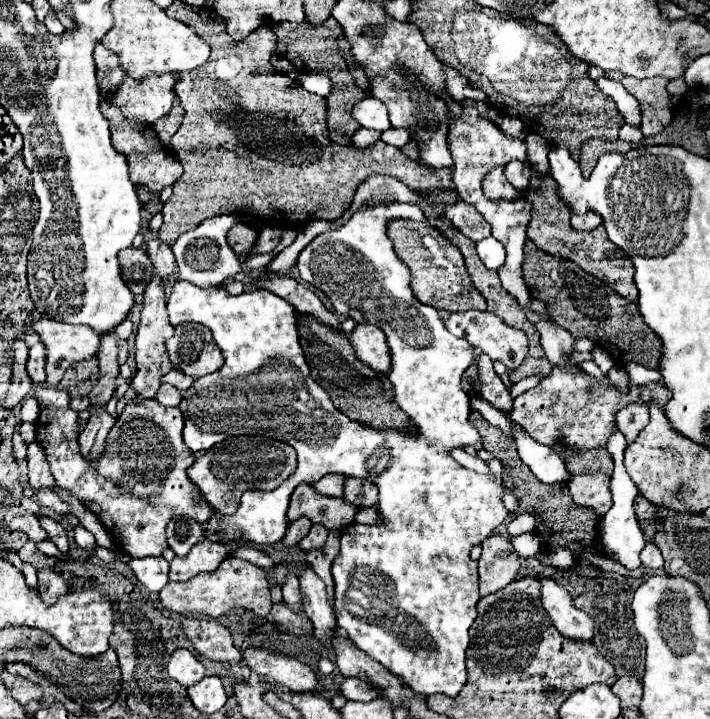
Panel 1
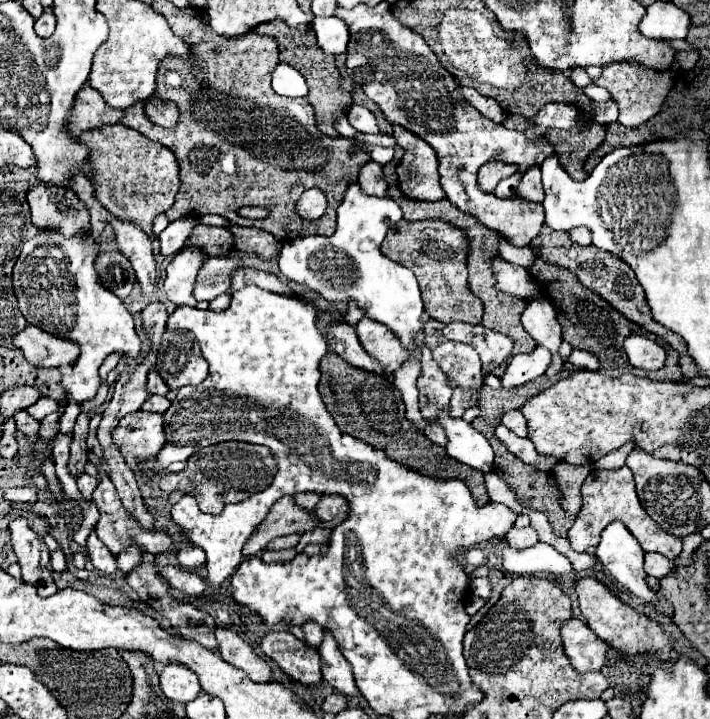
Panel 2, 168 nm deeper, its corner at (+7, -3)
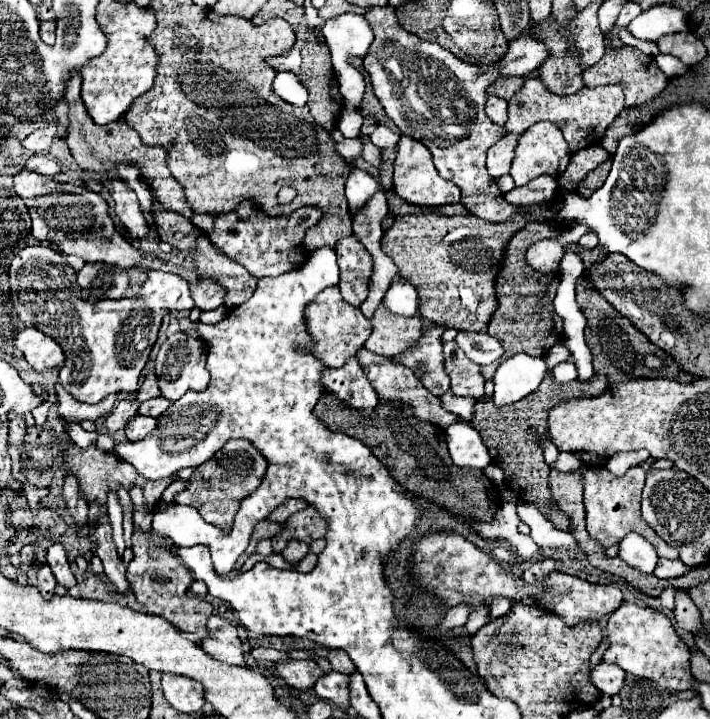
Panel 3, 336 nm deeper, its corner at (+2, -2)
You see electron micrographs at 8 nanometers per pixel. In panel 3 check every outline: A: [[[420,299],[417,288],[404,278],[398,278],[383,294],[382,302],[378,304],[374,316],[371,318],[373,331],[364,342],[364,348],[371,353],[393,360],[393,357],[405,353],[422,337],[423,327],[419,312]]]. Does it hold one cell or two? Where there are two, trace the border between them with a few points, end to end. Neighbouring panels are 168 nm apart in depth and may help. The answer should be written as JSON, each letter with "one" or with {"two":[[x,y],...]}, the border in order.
{"A":{"two":[[381,303],[392,313],[404,316],[417,314]]}}

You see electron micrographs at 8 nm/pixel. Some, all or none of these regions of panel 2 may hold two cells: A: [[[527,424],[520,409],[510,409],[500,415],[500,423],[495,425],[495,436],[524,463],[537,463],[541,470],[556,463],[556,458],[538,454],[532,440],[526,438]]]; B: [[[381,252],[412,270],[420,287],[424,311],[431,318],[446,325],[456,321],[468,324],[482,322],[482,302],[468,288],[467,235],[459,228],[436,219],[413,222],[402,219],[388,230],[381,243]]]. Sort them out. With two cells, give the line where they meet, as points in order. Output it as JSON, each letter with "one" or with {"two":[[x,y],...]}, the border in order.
{"A":{"two":[[500,423],[519,436],[525,437]]},"B":"one"}

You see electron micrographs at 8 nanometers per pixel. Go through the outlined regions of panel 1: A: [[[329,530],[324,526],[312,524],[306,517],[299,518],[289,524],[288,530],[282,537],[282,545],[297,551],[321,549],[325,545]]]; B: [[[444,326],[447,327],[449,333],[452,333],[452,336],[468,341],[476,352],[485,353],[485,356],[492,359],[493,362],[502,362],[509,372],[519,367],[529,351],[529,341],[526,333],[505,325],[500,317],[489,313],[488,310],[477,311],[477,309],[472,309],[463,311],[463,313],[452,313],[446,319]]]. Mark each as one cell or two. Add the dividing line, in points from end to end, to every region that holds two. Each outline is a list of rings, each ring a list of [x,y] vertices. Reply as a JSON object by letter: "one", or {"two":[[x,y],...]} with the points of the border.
{"A":{"two":[[313,524],[307,535],[296,545],[296,548]]},"B":"one"}

